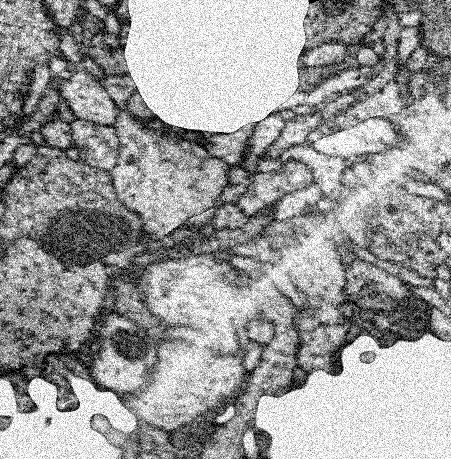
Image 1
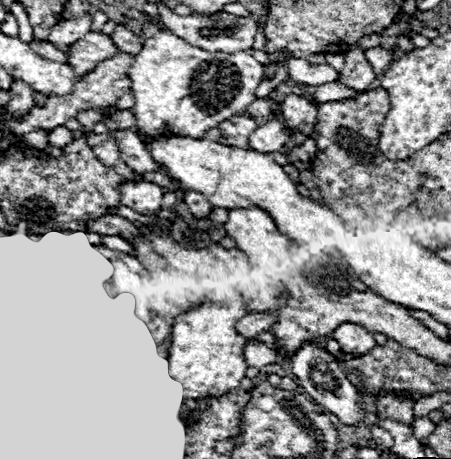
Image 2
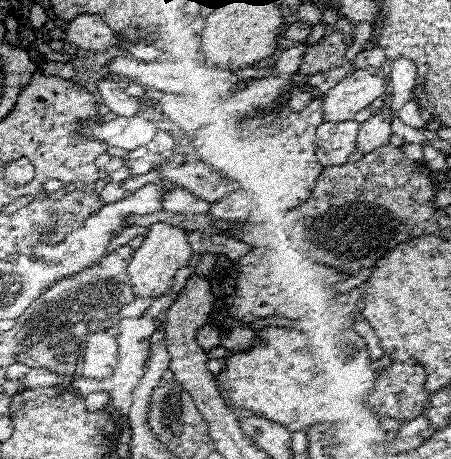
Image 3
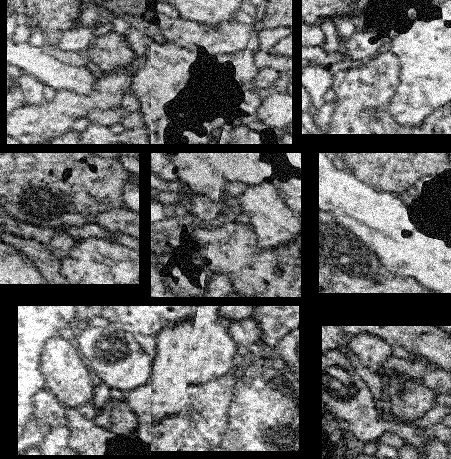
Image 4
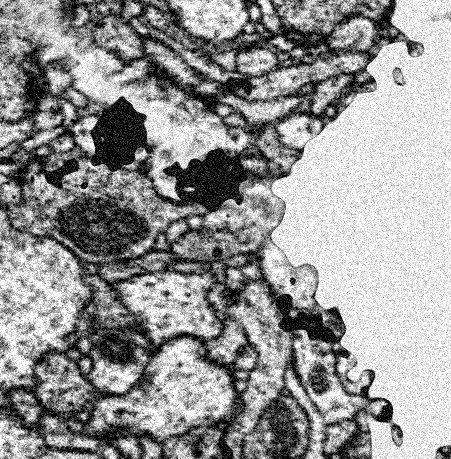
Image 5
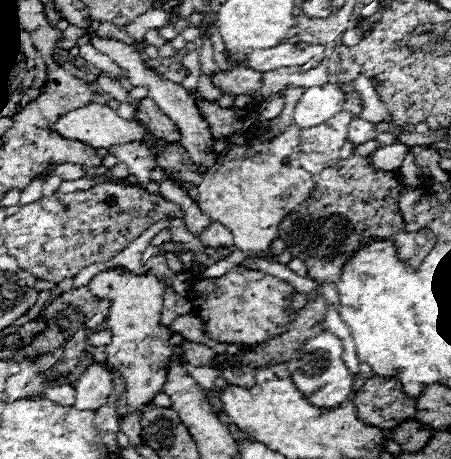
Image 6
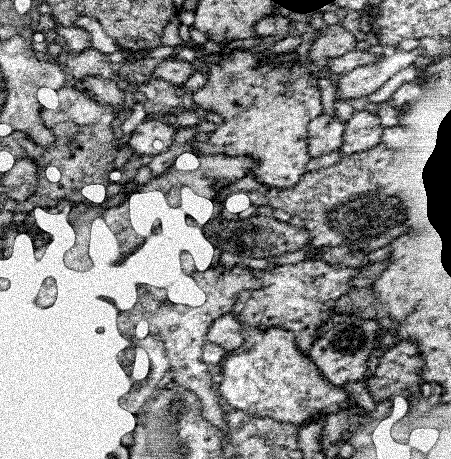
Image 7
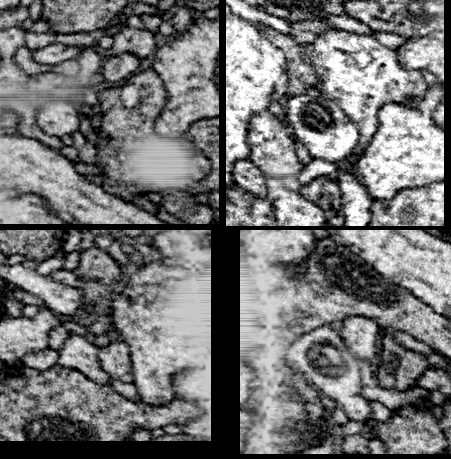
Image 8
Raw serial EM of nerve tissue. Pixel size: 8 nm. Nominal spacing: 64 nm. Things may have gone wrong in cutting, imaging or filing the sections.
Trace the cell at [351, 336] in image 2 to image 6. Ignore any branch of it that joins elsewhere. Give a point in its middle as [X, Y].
[93, 389]

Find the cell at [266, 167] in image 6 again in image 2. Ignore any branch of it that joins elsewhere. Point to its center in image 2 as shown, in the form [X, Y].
[176, 88]

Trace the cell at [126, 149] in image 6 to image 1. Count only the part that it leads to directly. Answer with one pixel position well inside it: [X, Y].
[327, 171]

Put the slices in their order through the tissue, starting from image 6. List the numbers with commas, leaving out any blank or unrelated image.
6, 1, 3, 5, 7, 8, 4, 2

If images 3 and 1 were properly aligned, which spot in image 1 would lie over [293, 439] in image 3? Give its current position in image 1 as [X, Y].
[174, 436]

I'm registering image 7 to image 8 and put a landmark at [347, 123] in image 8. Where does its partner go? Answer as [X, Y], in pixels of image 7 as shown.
[322, 345]

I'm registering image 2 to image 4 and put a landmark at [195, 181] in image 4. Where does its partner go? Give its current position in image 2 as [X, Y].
[190, 179]

